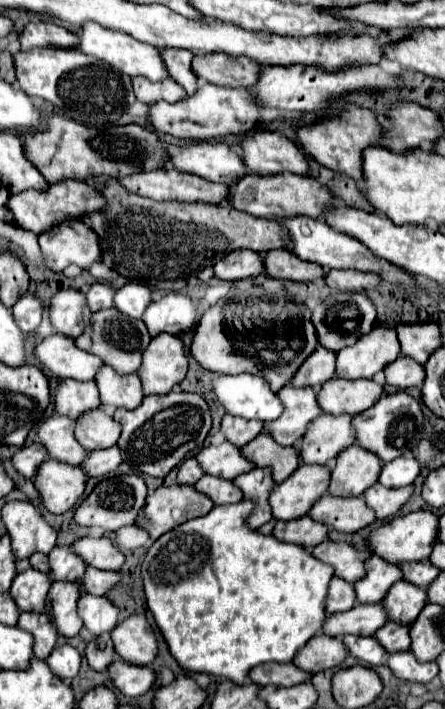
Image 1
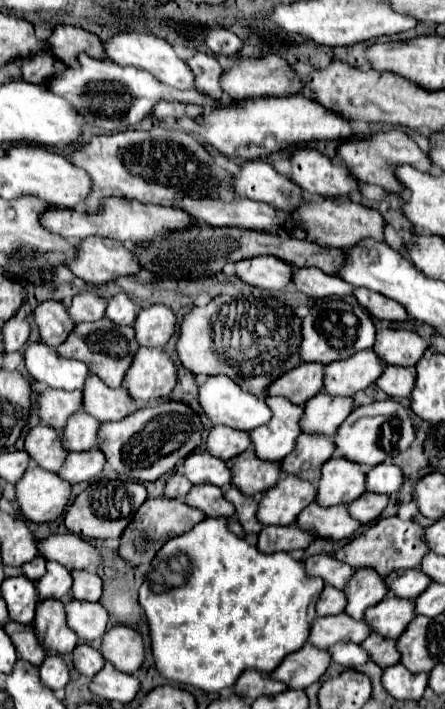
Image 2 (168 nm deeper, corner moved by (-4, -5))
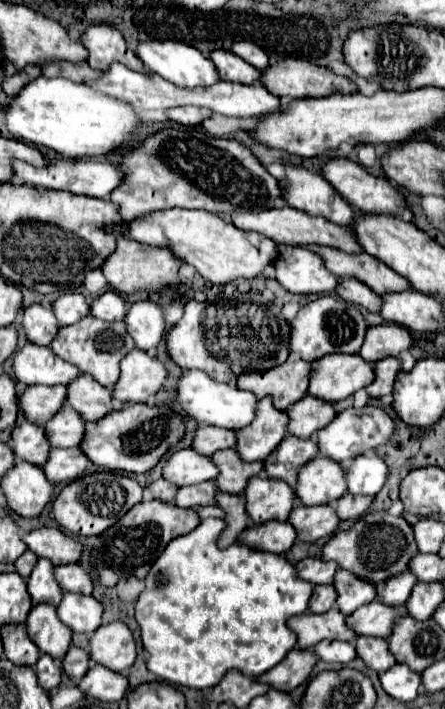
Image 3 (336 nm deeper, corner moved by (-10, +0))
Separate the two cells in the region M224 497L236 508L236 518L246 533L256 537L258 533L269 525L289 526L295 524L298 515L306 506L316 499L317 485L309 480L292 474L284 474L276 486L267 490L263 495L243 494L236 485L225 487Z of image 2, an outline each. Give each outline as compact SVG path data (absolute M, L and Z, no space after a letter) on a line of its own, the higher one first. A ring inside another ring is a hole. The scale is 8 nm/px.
M284 474L276 486L260 496L256 516L262 524L289 526L315 501L317 485L292 474Z
M229 485L224 489L224 497L236 508L236 518L242 524L242 528L246 533L256 537L265 528L256 516L260 496L243 494L236 485Z

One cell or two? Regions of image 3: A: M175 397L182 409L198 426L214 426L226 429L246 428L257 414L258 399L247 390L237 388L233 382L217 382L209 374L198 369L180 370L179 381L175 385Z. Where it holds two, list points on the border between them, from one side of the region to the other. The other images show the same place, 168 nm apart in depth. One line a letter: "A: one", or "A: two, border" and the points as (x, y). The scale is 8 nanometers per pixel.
A: one

